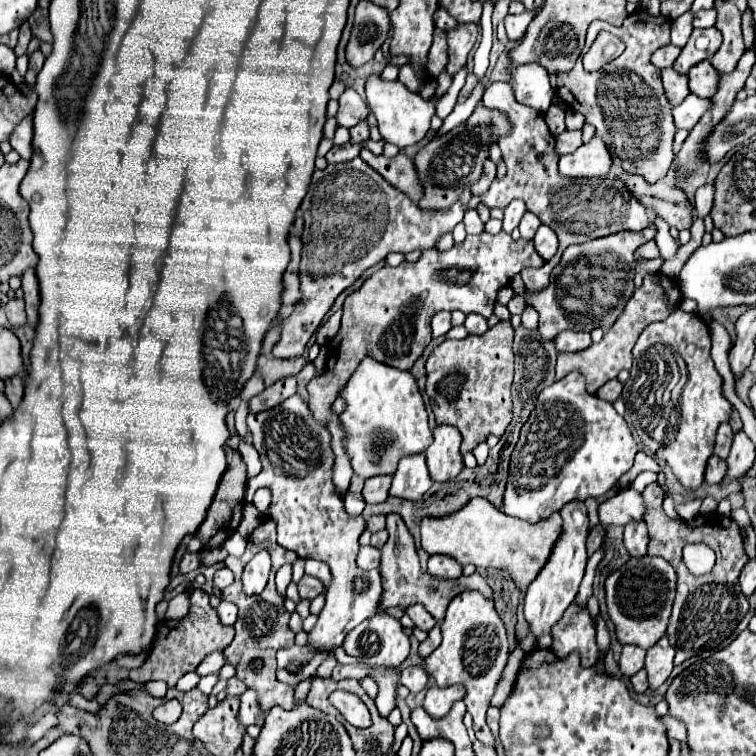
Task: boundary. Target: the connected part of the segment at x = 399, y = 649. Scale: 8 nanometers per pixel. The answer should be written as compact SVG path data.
M378 612L354 628L344 640L346 654L370 666L400 666L410 652L410 638L400 620Z

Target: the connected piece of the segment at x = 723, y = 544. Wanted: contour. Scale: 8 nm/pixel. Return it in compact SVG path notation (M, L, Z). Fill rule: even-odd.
M650 484L642 496L646 504L646 526L650 534L648 554L662 556L678 572L678 594L676 594L676 602L666 632L670 644L674 644L676 650L674 664L678 666L692 656L706 658L714 650L718 650L718 646L734 632L734 628L748 612L748 598L744 596L744 592L740 592L740 584L738 584L740 570L748 562L748 556L742 546L742 534L738 532L740 528L732 518L722 516L720 512L698 514L690 522L668 518L662 510L664 492L658 484ZM690 542L704 542L710 548L714 548L716 564L710 574L694 576L688 570L684 570L682 548Z

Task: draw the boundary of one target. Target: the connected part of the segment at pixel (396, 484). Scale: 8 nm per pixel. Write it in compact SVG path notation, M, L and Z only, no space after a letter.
M414 454L400 460L390 486L390 496L398 496L404 500L420 500L430 486L432 478L428 476L424 454Z

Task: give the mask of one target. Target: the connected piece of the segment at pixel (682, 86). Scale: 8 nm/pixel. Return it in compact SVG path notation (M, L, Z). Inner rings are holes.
M666 68L662 70L662 84L664 84L664 92L666 98L672 106L678 106L688 94L688 76L678 74L674 68Z

